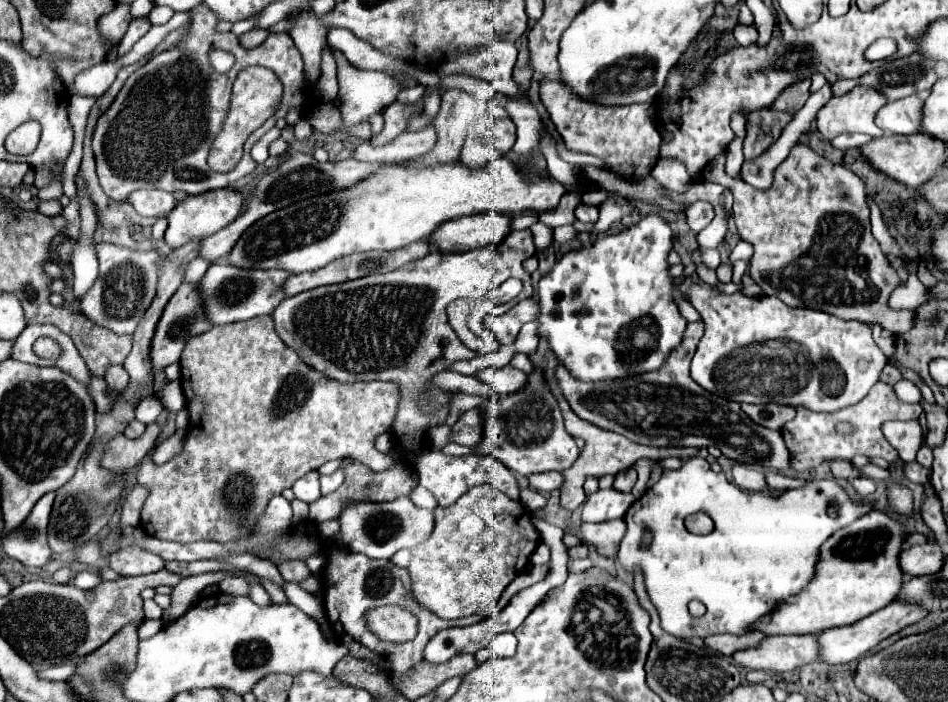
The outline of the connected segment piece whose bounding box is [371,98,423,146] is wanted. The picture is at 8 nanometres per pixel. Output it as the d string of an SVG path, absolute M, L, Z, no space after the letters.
M423 98L415 104L409 104L409 106L403 106L401 102L393 102L391 106L385 108L385 128L381 130L381 134L377 134L371 142L377 144L385 144L389 140L393 140L395 136L399 136L403 132L403 126L407 126L407 118L411 118L411 114L415 110L419 110L423 106Z

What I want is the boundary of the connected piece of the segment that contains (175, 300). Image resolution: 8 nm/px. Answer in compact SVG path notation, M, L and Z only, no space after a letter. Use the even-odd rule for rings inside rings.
M179 286L179 290L171 296L171 300L167 302L163 316L157 322L153 340L151 340L151 372L155 374L157 370L173 364L179 360L183 346L187 342L187 338L207 332L211 326L207 326L207 322L203 322L203 314L199 314L199 302L195 302L195 286Z

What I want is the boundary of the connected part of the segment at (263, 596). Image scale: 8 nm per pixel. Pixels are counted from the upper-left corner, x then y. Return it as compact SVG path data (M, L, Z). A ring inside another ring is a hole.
M251 582L249 584L249 598L255 602L255 604L267 604L267 602L271 602L269 600L269 594L263 590L263 586L261 584L257 584L257 582Z

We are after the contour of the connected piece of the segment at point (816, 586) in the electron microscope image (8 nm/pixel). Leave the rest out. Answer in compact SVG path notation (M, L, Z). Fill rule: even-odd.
M871 510L869 514L863 514L853 524L837 530L835 534L831 534L823 542L823 546L819 550L817 564L815 564L815 574L813 574L811 582L807 584L807 588L793 594L789 600L781 602L773 612L759 618L751 626L751 630L753 632L763 632L765 636L775 636L775 634L819 634L827 628L853 624L853 622L877 612L879 608L893 602L895 596L899 594L901 568L897 564L897 556L903 548L905 548L903 528L899 524L895 524L885 512Z

